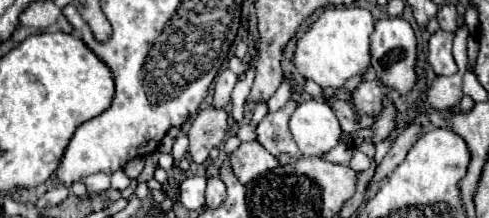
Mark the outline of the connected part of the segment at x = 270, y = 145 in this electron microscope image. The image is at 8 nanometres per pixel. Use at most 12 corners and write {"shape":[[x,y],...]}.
{"shape":[[295,97],[257,127],[257,141],[275,157],[301,157],[287,119]]}

